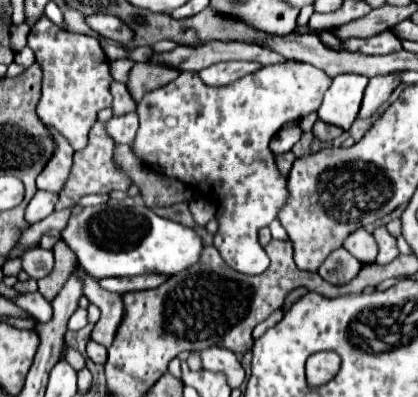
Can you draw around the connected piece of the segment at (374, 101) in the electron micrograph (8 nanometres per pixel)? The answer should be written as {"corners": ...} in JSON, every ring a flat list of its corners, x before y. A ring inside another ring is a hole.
{"corners":[[394,74,388,76,374,76,370,78,366,92,364,92,364,100,362,100,362,108,358,118,370,118,392,94,392,90,400,84,400,80]]}

